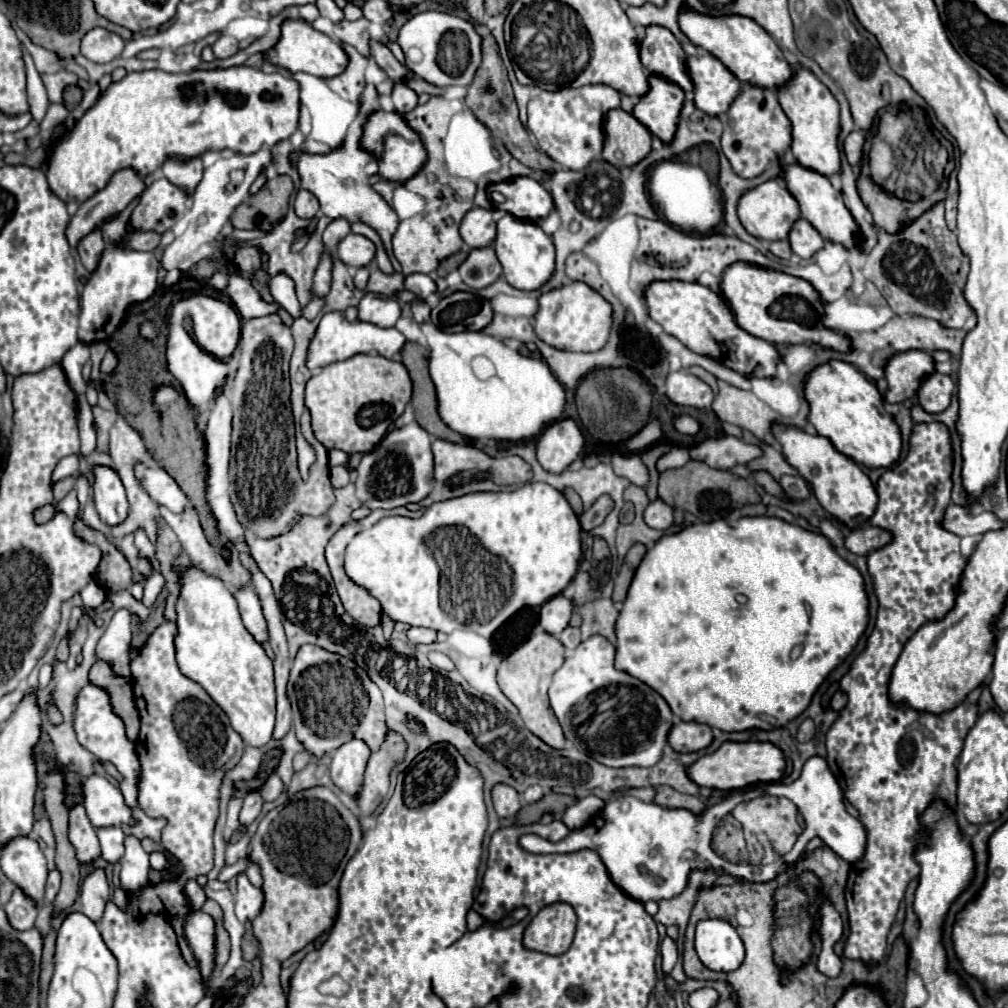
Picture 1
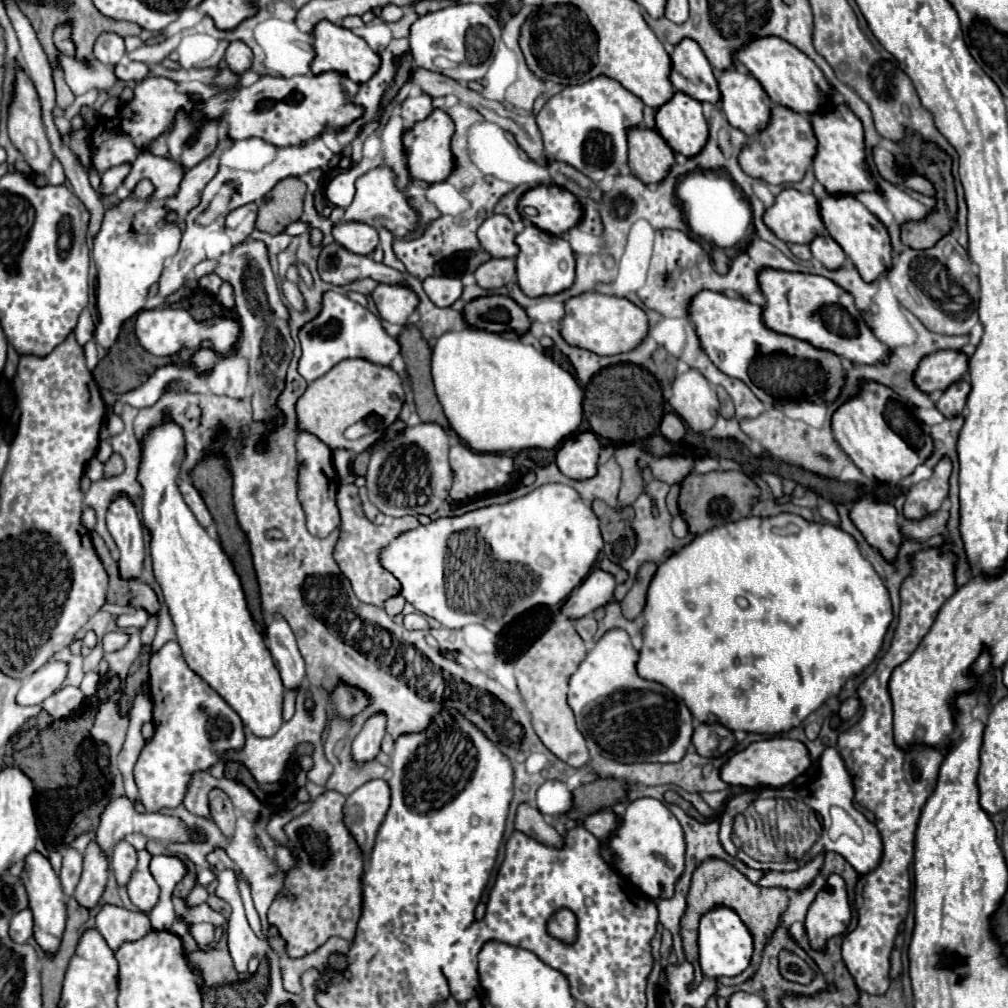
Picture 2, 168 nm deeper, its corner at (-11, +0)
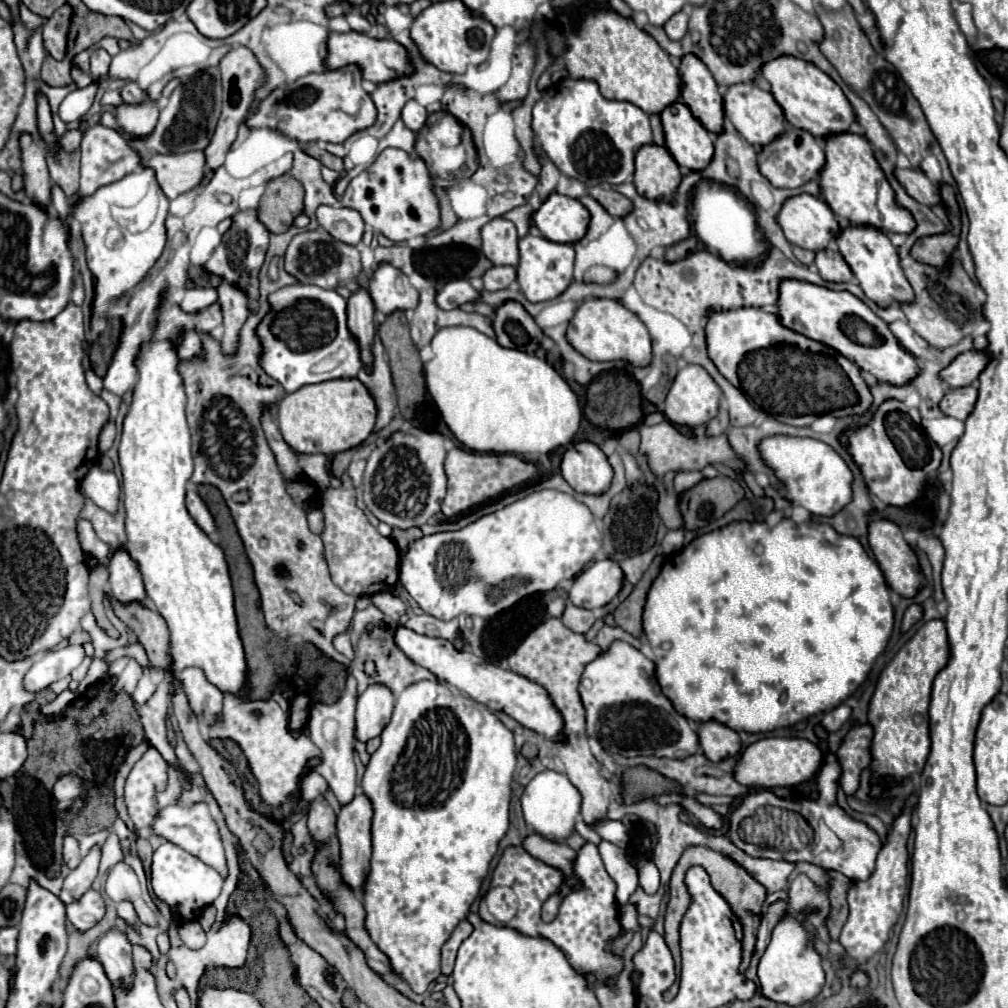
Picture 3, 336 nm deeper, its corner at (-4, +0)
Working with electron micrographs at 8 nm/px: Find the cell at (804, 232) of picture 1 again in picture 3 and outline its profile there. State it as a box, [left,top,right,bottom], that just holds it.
[814,247,854,281]

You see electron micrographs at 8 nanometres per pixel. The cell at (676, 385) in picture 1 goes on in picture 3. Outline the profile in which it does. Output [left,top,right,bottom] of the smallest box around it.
[664,365,720,425]

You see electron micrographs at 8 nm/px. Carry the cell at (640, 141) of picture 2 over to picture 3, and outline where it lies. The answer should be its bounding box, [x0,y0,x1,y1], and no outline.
[634,145,680,199]

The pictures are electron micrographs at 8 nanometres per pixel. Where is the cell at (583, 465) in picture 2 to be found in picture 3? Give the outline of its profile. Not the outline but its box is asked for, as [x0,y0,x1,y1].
[560,441,614,495]

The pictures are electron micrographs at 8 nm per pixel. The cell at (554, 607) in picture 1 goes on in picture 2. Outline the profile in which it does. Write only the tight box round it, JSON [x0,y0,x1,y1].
[561,569,617,619]

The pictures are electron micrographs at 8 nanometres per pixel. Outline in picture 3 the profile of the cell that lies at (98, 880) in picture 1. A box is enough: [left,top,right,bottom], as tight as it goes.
[96,929,134,987]

